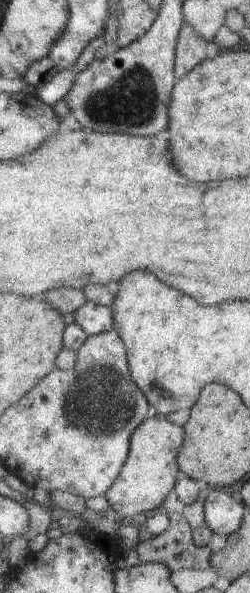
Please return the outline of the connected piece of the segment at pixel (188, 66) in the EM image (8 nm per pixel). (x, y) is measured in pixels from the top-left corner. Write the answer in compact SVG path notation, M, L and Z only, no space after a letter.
M185 18L175 48L177 78L193 71L202 61L207 59L206 43L207 40Z

